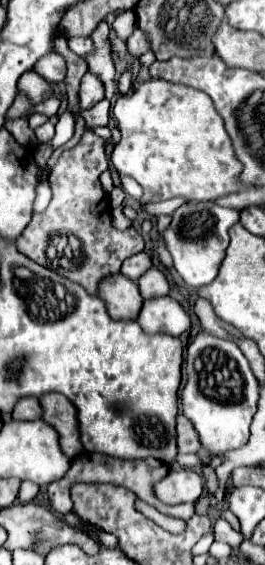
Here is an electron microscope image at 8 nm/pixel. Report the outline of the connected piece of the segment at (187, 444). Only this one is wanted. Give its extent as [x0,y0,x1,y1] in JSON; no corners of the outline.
[176,414,200,454]

